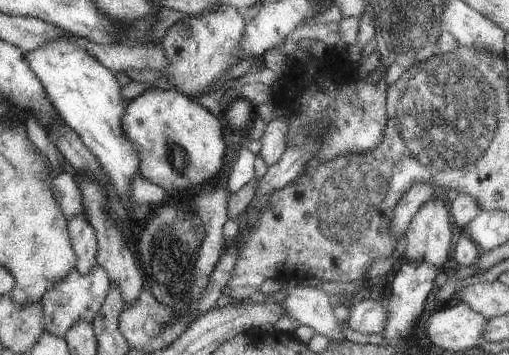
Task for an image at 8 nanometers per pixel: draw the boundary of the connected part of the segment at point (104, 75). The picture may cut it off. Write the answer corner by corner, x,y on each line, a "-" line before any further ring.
48,42
46,46
28,52
28,64
44,83
48,96
66,124
82,137
84,144
96,154
98,164
108,176
108,182
116,188
120,204
124,204
130,220
141,223
149,217
152,204
130,204
128,182
134,174
140,176
139,152
123,132
123,116
127,113
127,101
121,93
114,73
102,66
86,48
74,42

